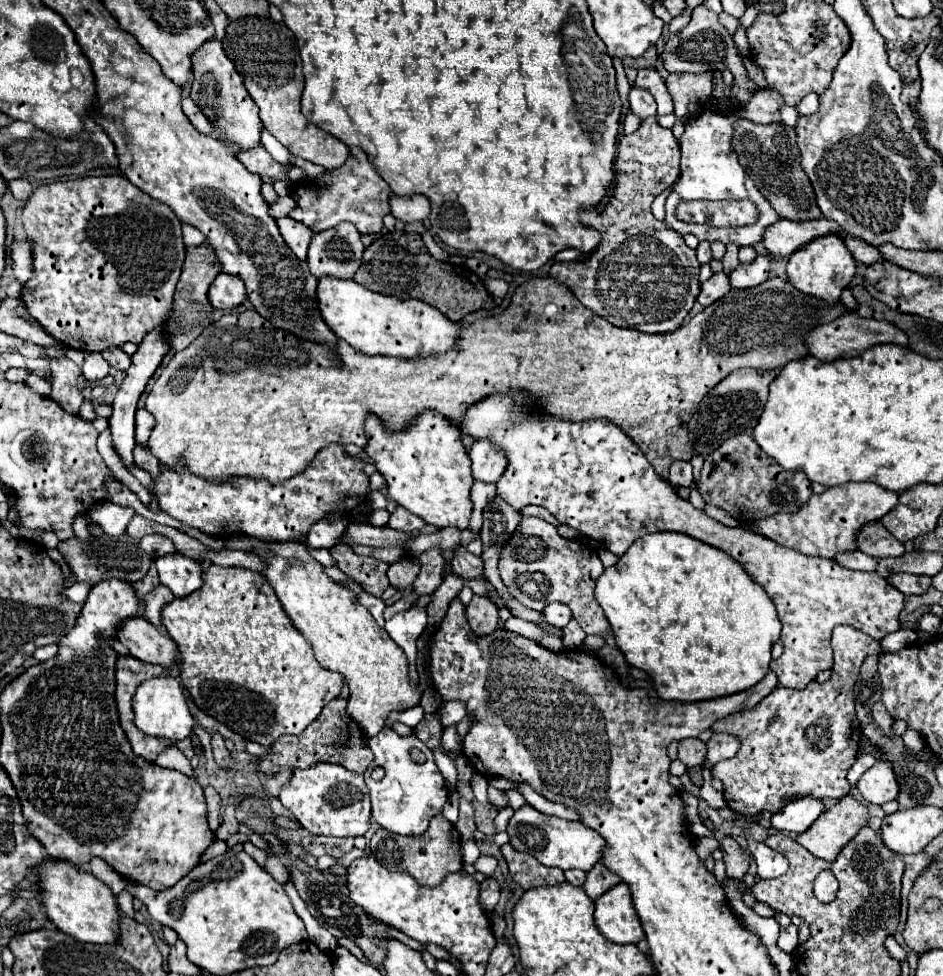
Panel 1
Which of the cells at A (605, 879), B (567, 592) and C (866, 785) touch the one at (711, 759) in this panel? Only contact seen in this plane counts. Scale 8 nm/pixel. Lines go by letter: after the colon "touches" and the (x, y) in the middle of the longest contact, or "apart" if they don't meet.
A: apart
B: apart
C: apart

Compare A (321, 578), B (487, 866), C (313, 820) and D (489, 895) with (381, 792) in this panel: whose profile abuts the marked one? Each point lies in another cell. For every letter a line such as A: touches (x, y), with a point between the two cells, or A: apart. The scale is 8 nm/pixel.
A: touches (378, 732)
B: apart
C: touches (369, 795)
D: apart

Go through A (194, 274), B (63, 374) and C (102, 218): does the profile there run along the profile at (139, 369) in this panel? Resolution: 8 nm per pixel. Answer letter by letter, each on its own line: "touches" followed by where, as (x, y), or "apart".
A: touches (167, 338)
B: apart
C: touches (148, 332)

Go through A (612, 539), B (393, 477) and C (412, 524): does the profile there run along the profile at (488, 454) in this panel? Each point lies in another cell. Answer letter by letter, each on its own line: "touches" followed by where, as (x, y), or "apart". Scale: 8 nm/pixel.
A: touches (501, 450)
B: touches (471, 466)
C: apart

